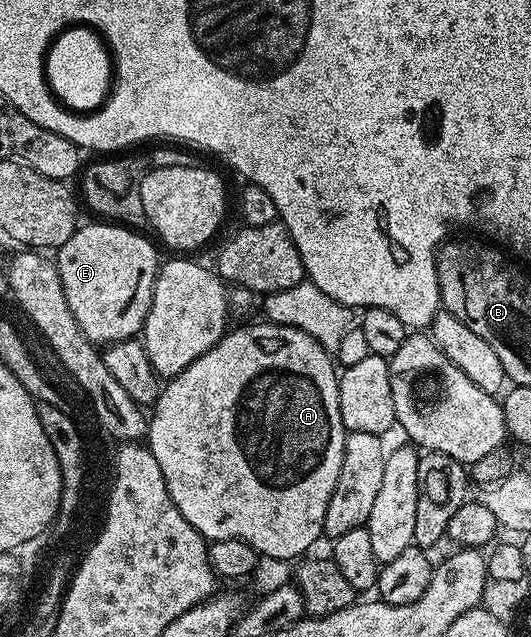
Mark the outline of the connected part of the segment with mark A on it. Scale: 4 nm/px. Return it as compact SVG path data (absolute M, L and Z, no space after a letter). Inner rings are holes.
M245 322L242 323L245 324L242 328L234 327L226 331L215 347L207 350L207 354L203 354L195 362L191 362L187 370L172 377L162 387L161 395L157 397L157 403L152 405L151 415L148 417L147 447L151 454L155 454L155 462L159 462L163 470L167 490L179 514L183 514L183 518L187 518L187 522L191 522L191 526L195 526L197 533L205 537L206 541L235 538L247 542L247 546L256 550L258 557L293 560L296 556L304 557L304 552L317 539L322 539L327 502L331 502L331 494L335 490L335 482L339 482L339 470L343 466L347 433L343 426L343 418L339 414L339 372L335 367L334 357L325 351L323 345L315 342L315 338L303 334L303 330L268 322L249 323L253 322Z

